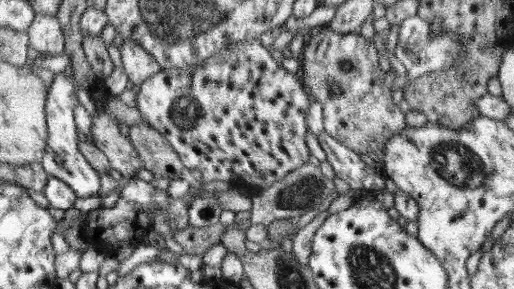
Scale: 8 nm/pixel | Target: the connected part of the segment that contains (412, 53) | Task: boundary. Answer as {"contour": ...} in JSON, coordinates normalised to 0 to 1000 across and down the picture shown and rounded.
{"contour":[[[817,55],[784,66],[776,83],[774,156],[767,170],[765,204],[778,225],[778,246],[794,277],[809,277],[837,249],[864,246],[885,194],[885,135],[875,121],[850,121],[848,138],[837,131],[837,73]]]}

